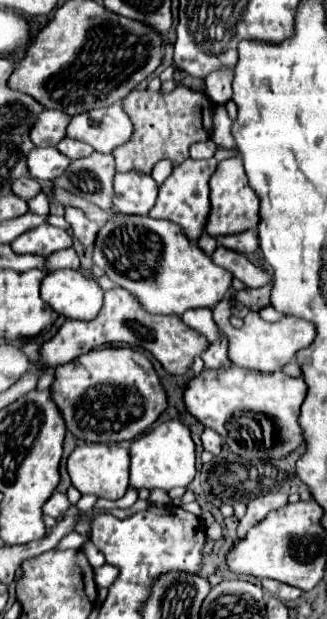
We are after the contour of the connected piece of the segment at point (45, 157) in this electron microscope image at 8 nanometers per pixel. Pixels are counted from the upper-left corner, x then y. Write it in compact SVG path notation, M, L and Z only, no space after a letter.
M35 148L27 156L27 164L29 164L29 172L33 178L55 180L67 170L71 160L63 156L57 148Z

